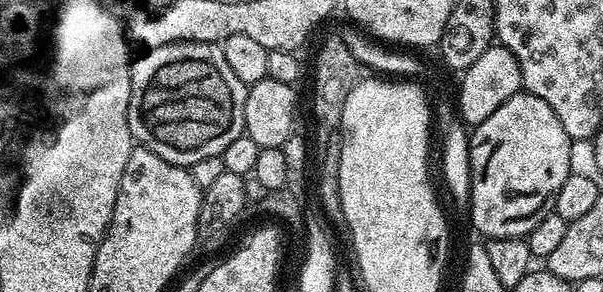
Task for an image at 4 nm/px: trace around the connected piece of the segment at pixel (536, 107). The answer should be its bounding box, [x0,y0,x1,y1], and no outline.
[467,93,571,239]

